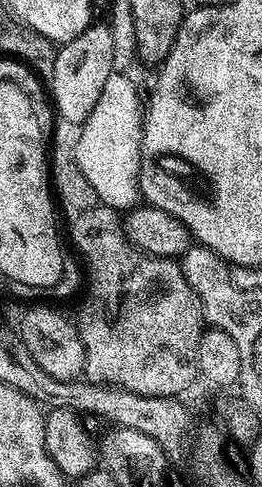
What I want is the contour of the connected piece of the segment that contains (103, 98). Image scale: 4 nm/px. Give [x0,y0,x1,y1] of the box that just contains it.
[75,71,144,211]

